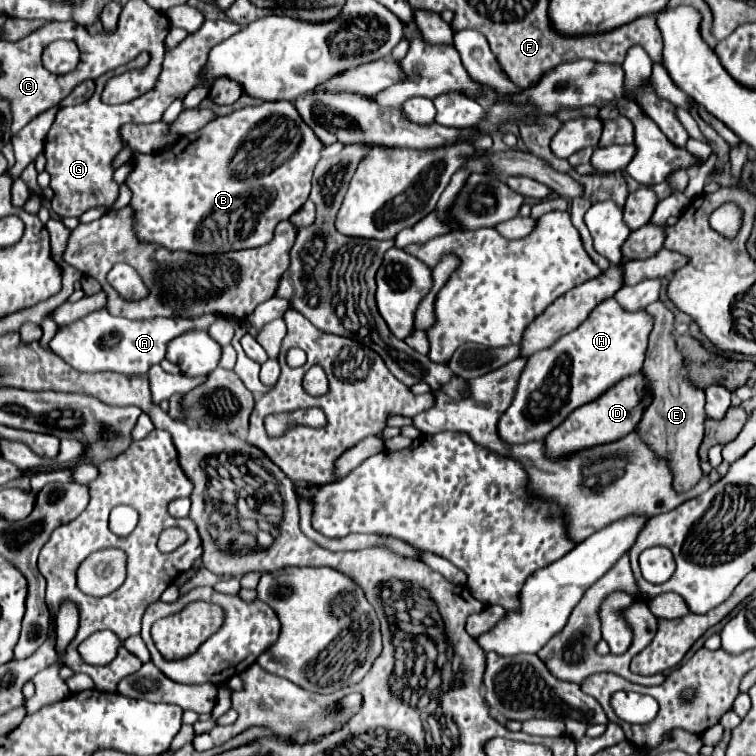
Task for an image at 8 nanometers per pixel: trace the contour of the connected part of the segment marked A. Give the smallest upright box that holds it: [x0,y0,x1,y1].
[49,308,218,374]

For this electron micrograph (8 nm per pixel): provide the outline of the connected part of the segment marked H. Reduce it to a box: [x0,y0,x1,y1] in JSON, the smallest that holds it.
[497,300,653,444]

